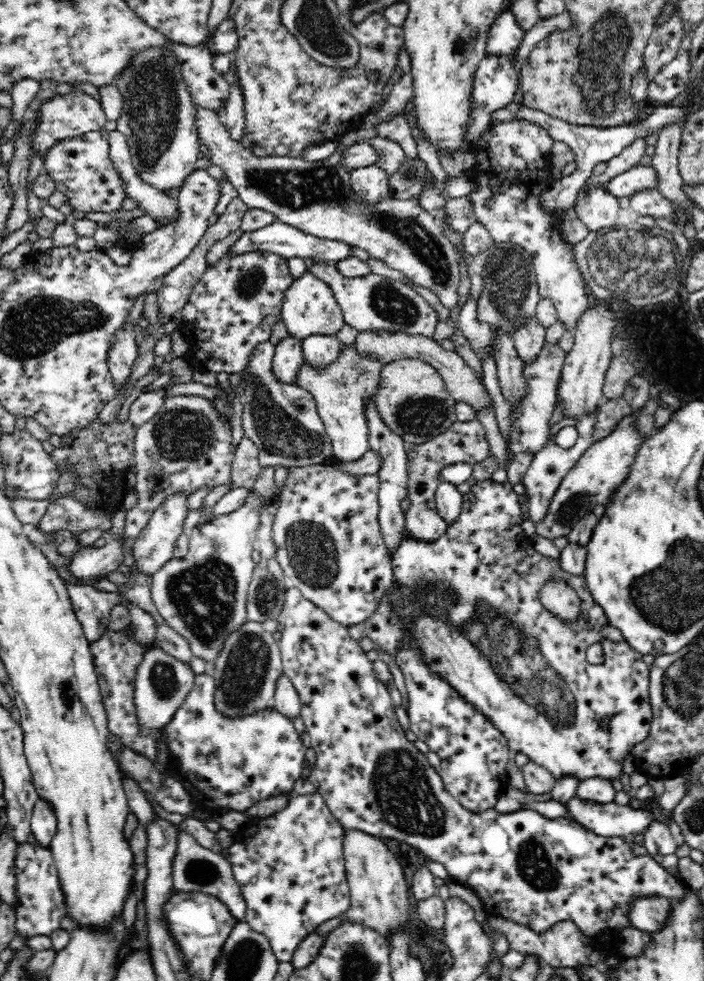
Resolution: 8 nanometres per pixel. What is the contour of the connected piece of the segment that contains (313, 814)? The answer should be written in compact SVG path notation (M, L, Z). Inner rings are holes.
M301 777L292 788L290 793L290 802L286 808L274 812L272 816L268 818L260 819L258 817L251 818L244 826L237 832L235 832L235 838L233 843L222 850L223 857L231 864L234 879L240 886L240 891L244 897L246 903L246 912L244 920L253 928L256 932L263 934L269 940L273 953L276 955L278 962L290 962L292 960L296 948L299 944L312 933L320 924L324 924L331 918L340 916L343 912L346 912L351 905L351 896L349 895L348 878L345 870L345 860L343 857L343 840L344 829L340 826L340 823L326 805L323 796L318 792L315 785L309 780L309 778Z

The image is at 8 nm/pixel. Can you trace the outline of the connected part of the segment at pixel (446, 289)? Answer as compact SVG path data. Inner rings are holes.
M198 108L196 110L196 127L198 135L209 148L212 164L220 166L234 188L238 191L238 198L244 201L246 206L255 209L262 209L271 212L276 216L276 220L298 228L306 234L317 236L328 240L337 240L358 246L369 252L372 257L385 262L388 267L402 272L402 274L412 280L412 283L428 288L440 299L446 308L456 308L460 302L460 272L459 254L456 253L452 241L442 233L442 227L428 211L420 207L418 199L398 200L392 196L384 198L382 202L376 204L366 204L352 190L349 173L344 164L341 163L341 156L346 145L339 144L336 152L318 162L308 162L300 157L290 156L256 156L251 149L247 149L238 141L232 139L224 122L220 121L219 115L212 109Z

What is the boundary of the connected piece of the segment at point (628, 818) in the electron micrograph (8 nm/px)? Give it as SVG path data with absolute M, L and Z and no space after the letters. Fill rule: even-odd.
M574 796L568 803L562 803L567 806L569 816L572 821L580 823L582 827L589 831L595 832L598 836L611 836L612 838L632 838L634 834L642 834L644 828L648 828L648 824L654 820L652 813L642 809L633 809L630 805L622 806L614 802L607 804L592 803L592 801L580 801Z

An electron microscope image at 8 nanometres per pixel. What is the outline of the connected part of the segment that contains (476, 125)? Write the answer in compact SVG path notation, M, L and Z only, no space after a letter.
M487 56L480 62L478 69L475 70L473 78L473 113L471 118L472 126L467 130L465 136L465 144L468 145L472 142L476 143L482 139L484 132L490 127L491 119L490 114L500 110L500 108L506 108L510 103L514 102L515 99L519 98L519 71L517 64L510 61L508 56Z

